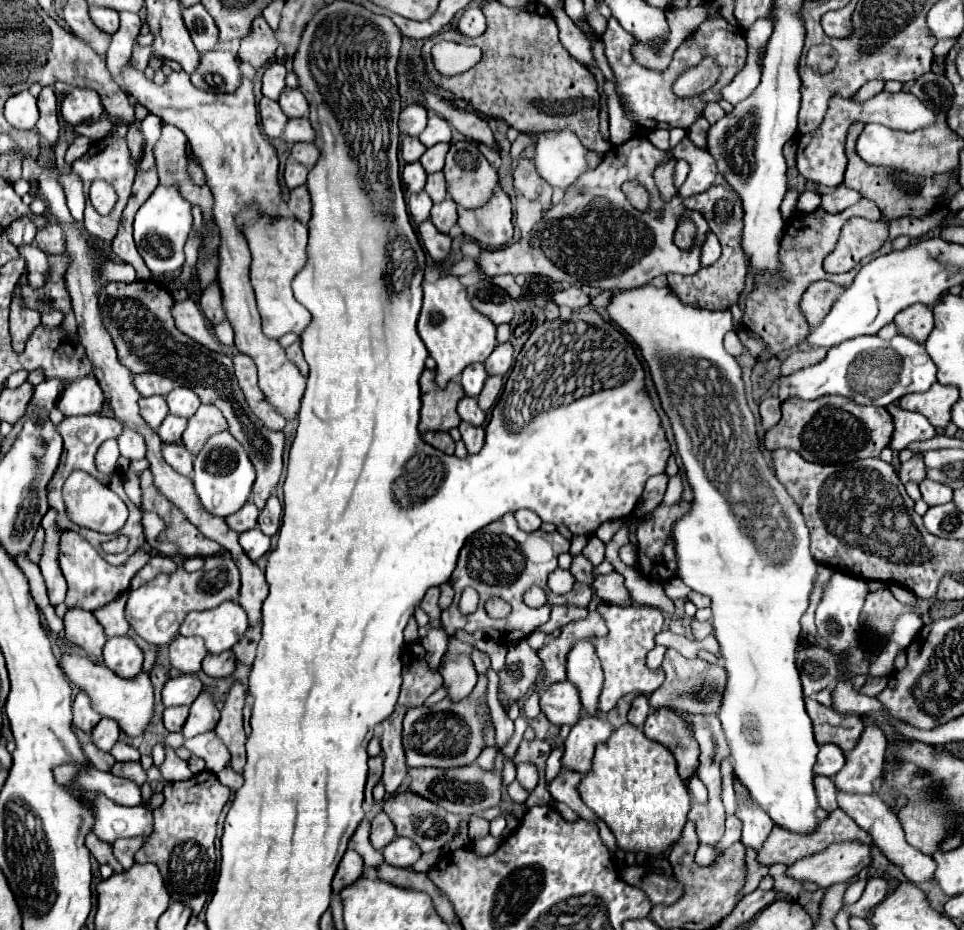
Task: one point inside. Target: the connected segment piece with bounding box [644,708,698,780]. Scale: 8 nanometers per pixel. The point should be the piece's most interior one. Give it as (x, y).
(664, 725)

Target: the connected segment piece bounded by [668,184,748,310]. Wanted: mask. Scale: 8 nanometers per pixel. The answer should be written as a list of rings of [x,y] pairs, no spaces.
[[[718,184],[718,186],[710,186],[702,194],[686,198],[684,204],[686,208],[704,214],[710,230],[720,240],[722,256],[712,266],[702,268],[694,276],[670,274],[668,286],[684,304],[696,304],[698,308],[706,308],[706,310],[726,310],[738,302],[738,296],[744,290],[744,282],[748,274],[748,258],[742,252],[742,200],[738,200],[738,194],[730,186]]]

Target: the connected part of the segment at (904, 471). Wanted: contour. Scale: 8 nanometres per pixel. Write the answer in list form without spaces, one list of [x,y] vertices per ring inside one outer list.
[[[914,454],[908,462],[902,464],[900,472],[898,472],[902,482],[916,482],[920,484],[926,478],[926,468],[924,468],[924,460],[922,454]]]

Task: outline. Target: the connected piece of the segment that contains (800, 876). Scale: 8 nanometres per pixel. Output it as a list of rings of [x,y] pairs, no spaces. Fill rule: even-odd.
[[[860,842],[832,844],[826,852],[802,858],[788,866],[786,876],[804,884],[812,882],[818,888],[828,888],[838,882],[848,882],[864,866],[870,864],[870,846]]]

